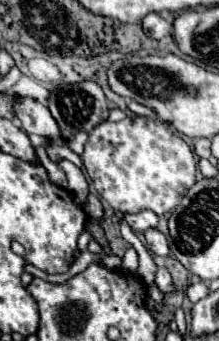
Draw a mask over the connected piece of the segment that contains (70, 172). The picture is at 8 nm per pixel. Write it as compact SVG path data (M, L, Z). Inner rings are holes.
M60 159L56 163L66 175L68 175L68 191L74 195L74 199L84 207L84 199L88 195L88 181L84 177L84 173L74 165L70 163L68 159Z

